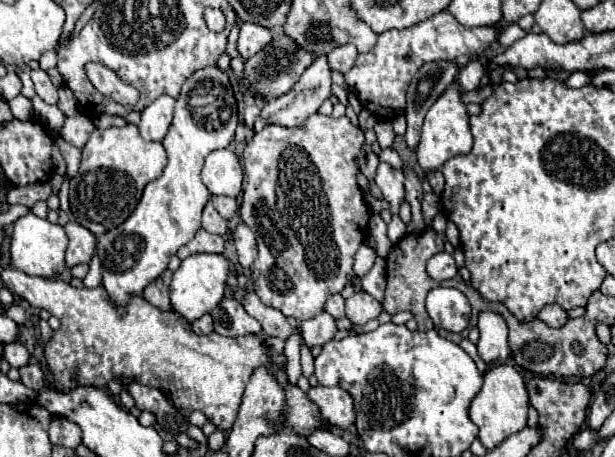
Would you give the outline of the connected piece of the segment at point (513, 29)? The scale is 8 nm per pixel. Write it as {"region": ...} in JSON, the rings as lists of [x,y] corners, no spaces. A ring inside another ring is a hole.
{"region":[[[513,23],[501,33],[499,42],[507,48],[516,40],[523,38],[526,34],[527,33],[517,23]]]}

